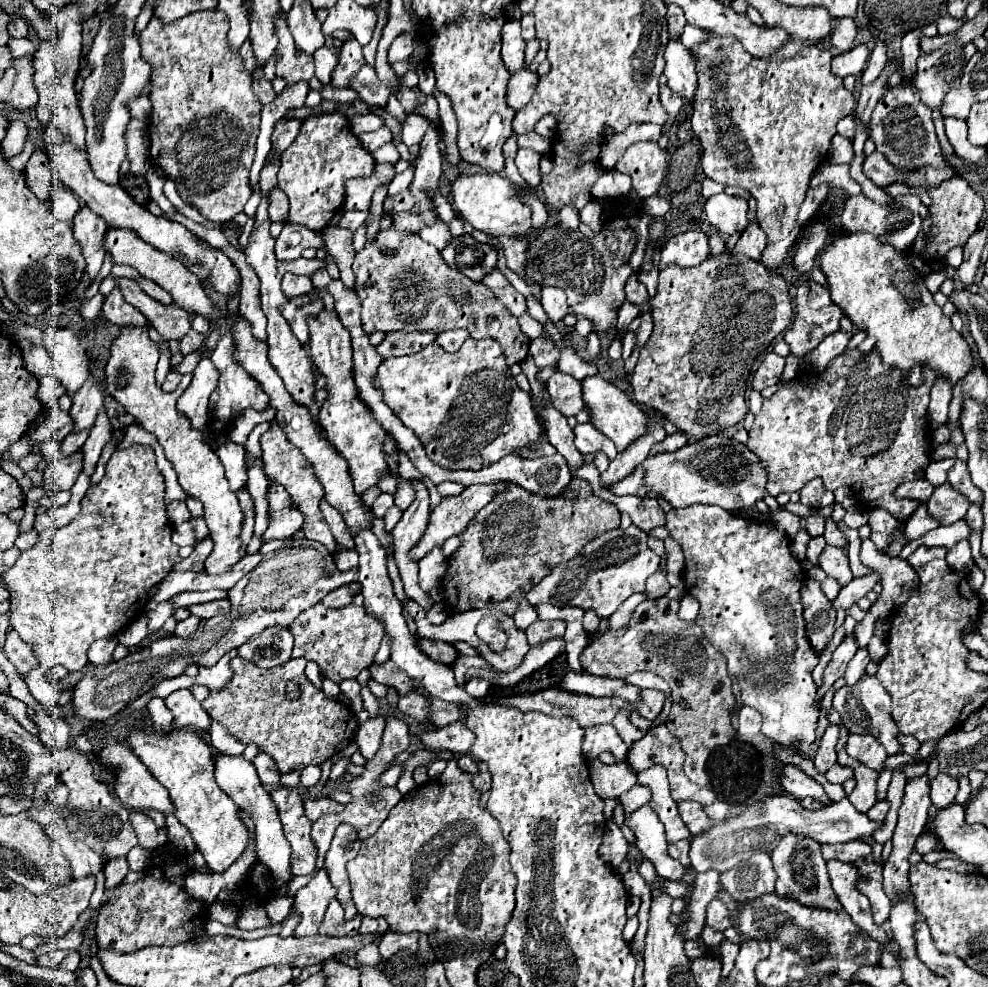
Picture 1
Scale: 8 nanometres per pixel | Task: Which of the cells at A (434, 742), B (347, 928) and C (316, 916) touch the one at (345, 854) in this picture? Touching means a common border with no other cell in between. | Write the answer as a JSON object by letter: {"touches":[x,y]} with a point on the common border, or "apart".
{"A":"apart","B":{"touches":[343,910]},"C":{"touches":[330,881]}}

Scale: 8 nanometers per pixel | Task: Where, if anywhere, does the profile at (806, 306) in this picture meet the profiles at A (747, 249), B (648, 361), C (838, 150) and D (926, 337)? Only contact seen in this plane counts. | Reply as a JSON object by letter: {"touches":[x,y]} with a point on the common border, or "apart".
{"A":"apart","B":{"touches":[793,314]},"C":"apart","D":{"touches":[835,302]}}

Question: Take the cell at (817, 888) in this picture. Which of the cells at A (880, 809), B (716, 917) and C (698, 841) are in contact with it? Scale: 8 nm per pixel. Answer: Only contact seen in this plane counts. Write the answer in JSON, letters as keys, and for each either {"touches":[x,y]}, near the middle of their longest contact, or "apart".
{"A":"apart","B":"apart","C":{"touches":[798,834]}}

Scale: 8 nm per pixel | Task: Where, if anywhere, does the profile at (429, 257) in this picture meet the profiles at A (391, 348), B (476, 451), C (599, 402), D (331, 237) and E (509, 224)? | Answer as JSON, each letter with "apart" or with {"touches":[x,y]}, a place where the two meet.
{"A":{"touches":[413,331]},"B":{"touches":[495,341]},"C":"apart","D":{"touches":[353,271]},"E":"apart"}

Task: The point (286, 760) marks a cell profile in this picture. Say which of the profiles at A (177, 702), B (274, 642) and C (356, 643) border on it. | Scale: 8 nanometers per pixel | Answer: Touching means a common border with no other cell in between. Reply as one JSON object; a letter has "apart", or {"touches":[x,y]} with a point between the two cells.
{"A":{"touches":[206,711]},"B":{"touches":[261,666]},"C":{"touches":[299,657]}}

